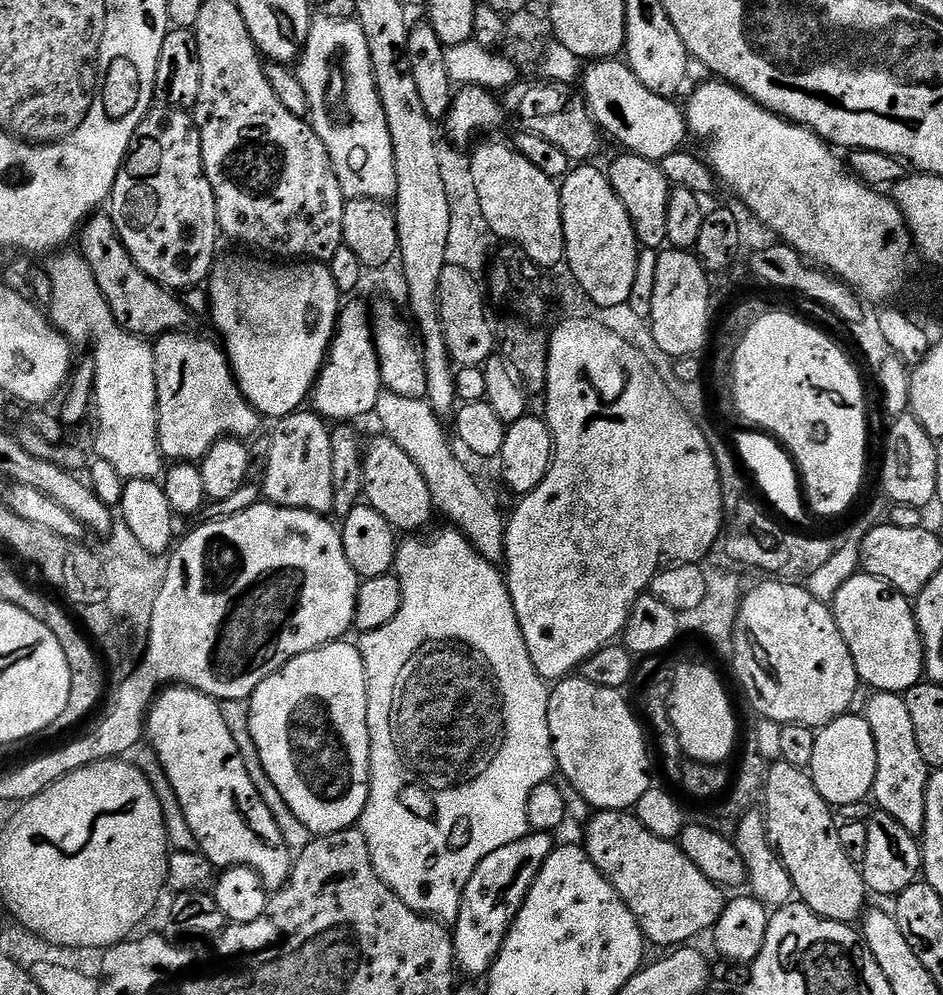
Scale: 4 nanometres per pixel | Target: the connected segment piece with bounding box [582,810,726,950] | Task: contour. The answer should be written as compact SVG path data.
M597 811L584 830L582 846L594 866L598 866L614 890L618 890L622 902L626 902L630 914L634 914L638 926L644 931L644 939L649 945L657 944L664 948L660 950L672 950L692 942L699 932L707 933L718 922L726 903L721 885L710 882L710 878L706 878L706 874L702 874L702 870L698 870L698 866L686 858L677 841L663 840L650 834L650 830L646 830L646 826L642 826L642 822L631 811Z

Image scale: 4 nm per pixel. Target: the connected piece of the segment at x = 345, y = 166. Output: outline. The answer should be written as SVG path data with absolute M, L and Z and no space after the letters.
M317 15L300 49L294 71L302 82L302 90L306 90L312 129L328 148L332 168L345 197L391 201L398 186L394 142L390 142L390 126L386 126L386 110L382 110L378 98L370 46L366 46L362 26L352 18L339 20Z

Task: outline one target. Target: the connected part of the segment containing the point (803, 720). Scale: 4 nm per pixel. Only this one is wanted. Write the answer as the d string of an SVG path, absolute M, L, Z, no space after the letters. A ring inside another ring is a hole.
M768 578L765 584L760 584L757 588L752 588L743 593L740 601L740 607L737 610L736 623L733 626L733 656L730 659L730 665L736 671L736 680L740 683L740 688L744 691L744 696L748 699L748 704L757 713L757 717L773 720L775 724L801 724L813 730L824 728L830 722L834 722L839 716L848 712L850 702L854 698L854 694L861 687L862 681L858 670L854 666L854 658L850 658L850 650L846 646L846 638L842 638L842 634L838 630L838 622L834 618L831 607L825 601L814 598L814 594L810 594L807 587L798 585L796 582L788 582L792 584L783 584L783 579Z

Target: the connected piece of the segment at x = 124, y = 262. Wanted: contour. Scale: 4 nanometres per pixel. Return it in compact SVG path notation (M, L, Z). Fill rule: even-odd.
M93 214L84 221L78 233L78 252L90 266L94 282L98 282L98 290L102 290L102 298L106 298L113 318L120 323L121 328L141 338L159 338L167 332L187 329L190 317L183 299L176 297L175 300L172 297L175 295L169 289L162 287L157 280L151 280L141 270L116 235L111 215L100 215Z

